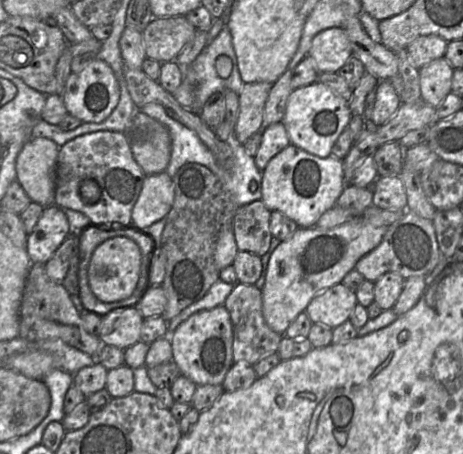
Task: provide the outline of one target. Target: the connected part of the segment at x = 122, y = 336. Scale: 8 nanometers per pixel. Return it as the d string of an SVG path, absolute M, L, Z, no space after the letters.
M139 309L113 311L102 319L99 338L103 344L126 349L141 341L143 320Z

